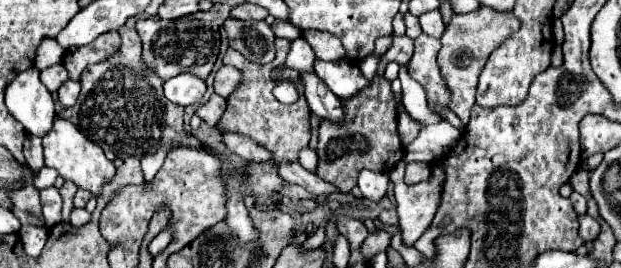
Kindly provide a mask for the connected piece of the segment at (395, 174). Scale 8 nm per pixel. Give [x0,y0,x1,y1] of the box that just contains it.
[389,163,443,247]

